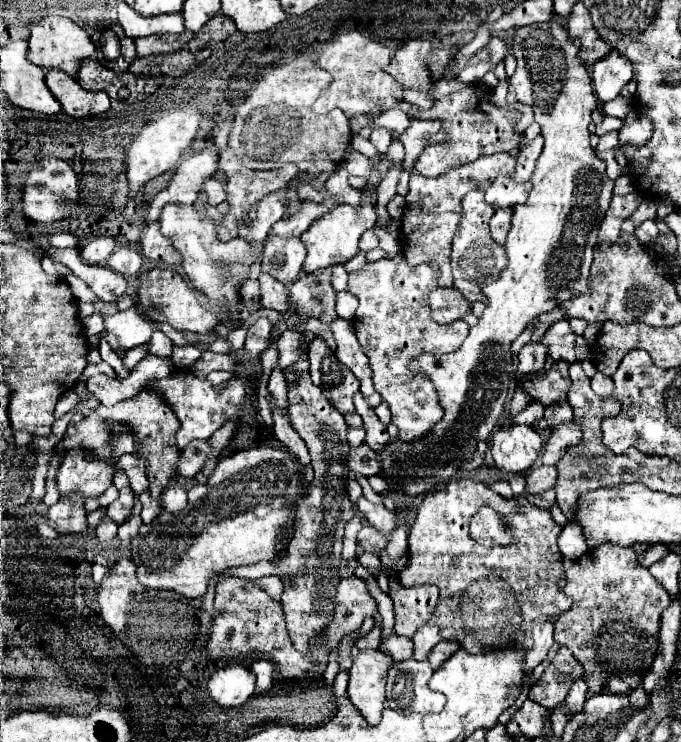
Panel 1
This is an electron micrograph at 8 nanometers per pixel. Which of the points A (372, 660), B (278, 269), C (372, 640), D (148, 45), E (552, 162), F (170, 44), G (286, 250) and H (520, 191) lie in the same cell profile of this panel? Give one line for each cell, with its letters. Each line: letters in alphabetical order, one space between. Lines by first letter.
A
B G
C
D F
E
H

